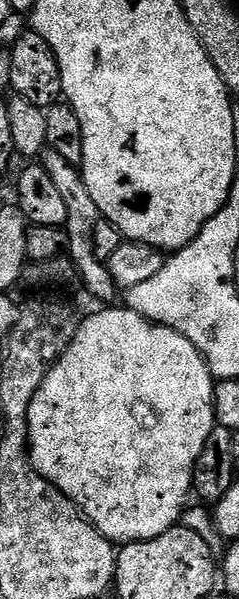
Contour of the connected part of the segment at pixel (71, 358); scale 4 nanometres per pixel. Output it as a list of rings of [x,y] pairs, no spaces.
[[[119,305],[108,306],[106,309],[99,309],[96,315],[91,315],[87,320],[80,322],[75,328],[75,336],[71,339],[71,344],[60,353],[58,359],[55,360],[50,369],[47,370],[45,381],[41,381],[41,389],[37,389],[37,393],[33,397],[33,401],[29,407],[29,417],[27,424],[29,425],[29,435],[27,437],[27,449],[31,452],[31,463],[37,469],[37,473],[41,473],[41,477],[45,477],[45,481],[49,481],[58,489],[65,497],[69,497],[69,501],[73,501],[76,507],[83,513],[84,519],[88,519],[104,537],[110,539],[112,544],[124,545],[133,542],[143,542],[146,539],[161,537],[163,533],[171,527],[176,526],[182,520],[184,511],[189,507],[187,498],[192,498],[193,484],[195,481],[195,466],[201,457],[201,449],[205,449],[205,441],[209,441],[209,433],[213,433],[213,429],[217,425],[215,422],[215,385],[216,380],[213,378],[210,369],[207,367],[207,362],[203,360],[202,353],[197,350],[188,339],[181,337],[181,333],[177,333],[168,327],[160,327],[158,323],[150,323],[145,317],[141,317],[137,313],[128,311],[126,306]]]

